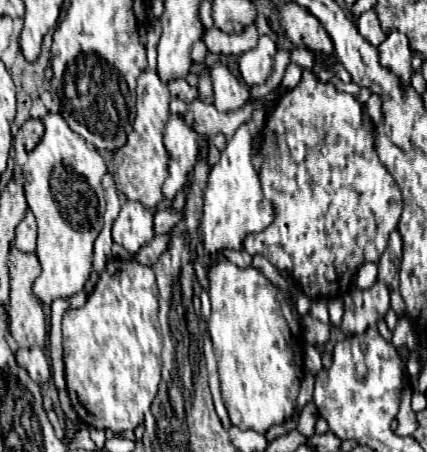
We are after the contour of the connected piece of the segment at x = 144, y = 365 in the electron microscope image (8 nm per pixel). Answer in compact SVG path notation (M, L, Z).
M112 259L106 263L94 291L88 295L84 307L70 311L62 321L62 345L66 385L72 407L80 419L96 429L136 429L144 423L144 413L150 409L162 379L162 335L158 321L159 292L152 267L138 265L136 261L124 263Z

